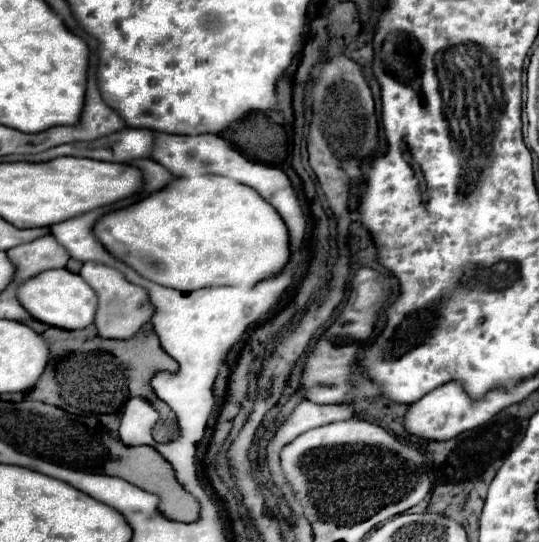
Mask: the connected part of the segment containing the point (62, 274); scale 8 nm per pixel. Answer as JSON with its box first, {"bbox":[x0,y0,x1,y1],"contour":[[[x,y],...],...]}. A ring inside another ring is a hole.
{"bbox":[17,268,97,330],"contour":[[[65,268],[49,270],[43,272],[41,276],[35,276],[33,280],[27,280],[25,284],[19,286],[17,298],[33,318],[49,326],[57,326],[63,330],[85,330],[95,322],[95,314],[97,314],[95,290],[79,274],[71,274]]]}

